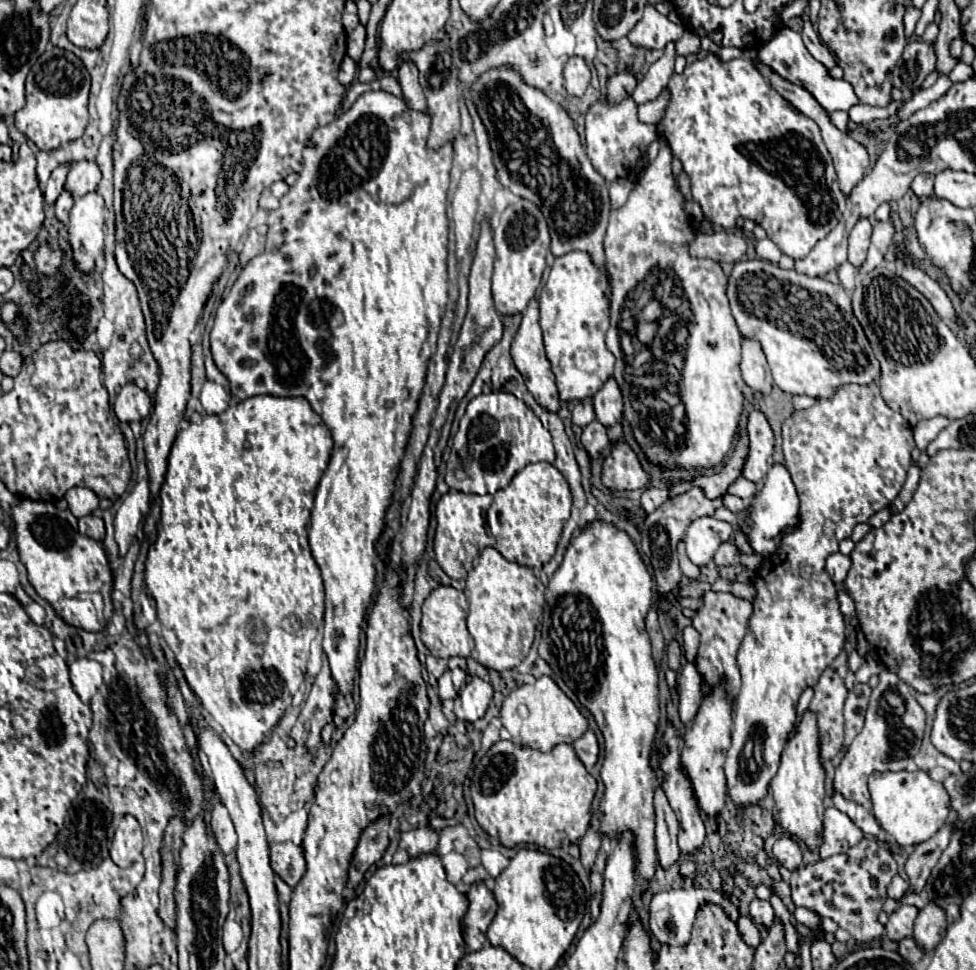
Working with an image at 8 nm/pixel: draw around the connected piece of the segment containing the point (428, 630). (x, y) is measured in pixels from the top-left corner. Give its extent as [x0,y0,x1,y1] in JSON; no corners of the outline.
[422,586,474,659]

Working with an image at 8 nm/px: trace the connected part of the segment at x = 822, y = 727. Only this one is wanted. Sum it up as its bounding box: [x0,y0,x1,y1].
[810,652,848,762]

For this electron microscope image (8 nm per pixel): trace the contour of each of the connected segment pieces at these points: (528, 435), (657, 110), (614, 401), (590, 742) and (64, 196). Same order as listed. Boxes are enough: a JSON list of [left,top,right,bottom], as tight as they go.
[[446,392,556,495],[638,90,668,124],[592,378,624,426],[572,730,600,770],[54,190,74,224]]

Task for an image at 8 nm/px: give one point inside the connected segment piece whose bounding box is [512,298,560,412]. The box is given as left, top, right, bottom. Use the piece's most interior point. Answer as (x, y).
(527, 349)

